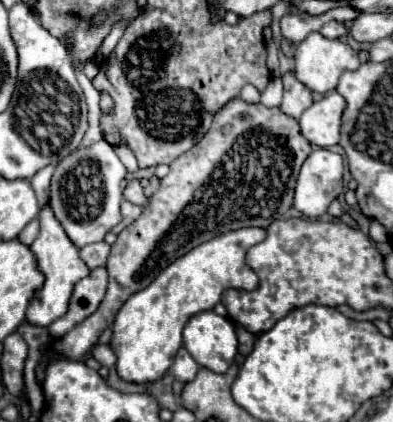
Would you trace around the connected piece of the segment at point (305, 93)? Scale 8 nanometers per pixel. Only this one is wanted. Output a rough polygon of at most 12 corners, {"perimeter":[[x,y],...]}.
{"perimeter":[[293,74],[283,76],[281,110],[297,120],[313,104],[311,90]]}

